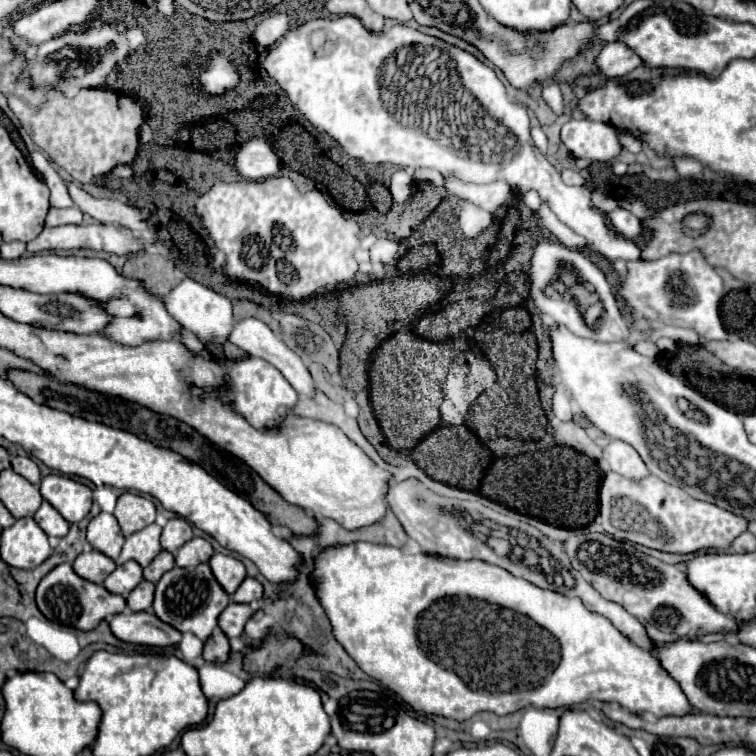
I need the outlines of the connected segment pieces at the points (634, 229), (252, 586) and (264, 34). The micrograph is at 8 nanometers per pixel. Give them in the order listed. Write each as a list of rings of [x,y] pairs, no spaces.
[[[614,208],[606,216],[610,218],[612,226],[626,238],[634,238],[634,236],[638,236],[642,232],[640,220],[634,214],[630,214],[628,210],[624,210],[624,208]]]
[[[246,578],[232,594],[232,602],[242,602],[242,604],[250,604],[252,600],[260,600],[260,598],[262,598],[262,584],[254,578]]]
[[[280,12],[260,22],[254,30],[254,38],[262,48],[272,48],[272,44],[276,44],[284,36],[286,30],[288,30],[288,18],[286,14]]]

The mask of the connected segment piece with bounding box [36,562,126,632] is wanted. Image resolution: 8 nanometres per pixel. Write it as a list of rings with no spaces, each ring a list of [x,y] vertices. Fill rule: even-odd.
[[[62,562],[54,570],[50,570],[38,584],[36,588],[36,604],[40,612],[50,620],[58,622],[62,626],[78,628],[78,630],[94,630],[106,616],[110,614],[120,614],[126,608],[126,600],[118,594],[110,594],[104,586],[88,582],[80,578],[74,570],[72,564]]]

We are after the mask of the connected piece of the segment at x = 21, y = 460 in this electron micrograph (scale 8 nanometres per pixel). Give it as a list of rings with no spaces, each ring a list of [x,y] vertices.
[[[14,456],[12,458],[12,470],[18,472],[20,476],[24,476],[28,482],[32,484],[40,484],[40,470],[36,466],[36,462],[28,456]]]

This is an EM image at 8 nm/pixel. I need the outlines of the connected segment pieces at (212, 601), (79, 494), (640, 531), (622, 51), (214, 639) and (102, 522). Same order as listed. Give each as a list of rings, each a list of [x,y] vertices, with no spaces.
[[[208,564],[196,568],[178,568],[174,566],[156,582],[154,594],[154,614],[180,632],[192,632],[200,640],[206,640],[212,630],[218,626],[218,614],[230,604],[230,596],[220,588]]]
[[[48,474],[42,478],[40,494],[70,524],[84,520],[92,508],[92,490],[68,476]]]
[[[602,470],[598,502],[600,510],[610,510],[610,518],[604,520],[604,526],[612,538],[664,552],[688,554],[702,548],[728,550],[730,542],[748,526],[746,518],[718,508],[716,504],[696,500],[680,486],[668,484],[652,474],[640,480],[630,480],[612,470]]]
[[[606,44],[594,60],[596,70],[606,78],[626,78],[634,68],[638,68],[642,60],[624,48],[624,44]]]
[[[216,628],[216,632],[204,642],[204,660],[222,664],[228,660],[228,652],[230,652],[228,638],[224,636],[224,632],[220,628]]]
[[[100,512],[98,516],[94,516],[88,524],[88,542],[92,544],[94,550],[116,560],[124,544],[124,534],[118,526],[116,516],[106,512]]]

